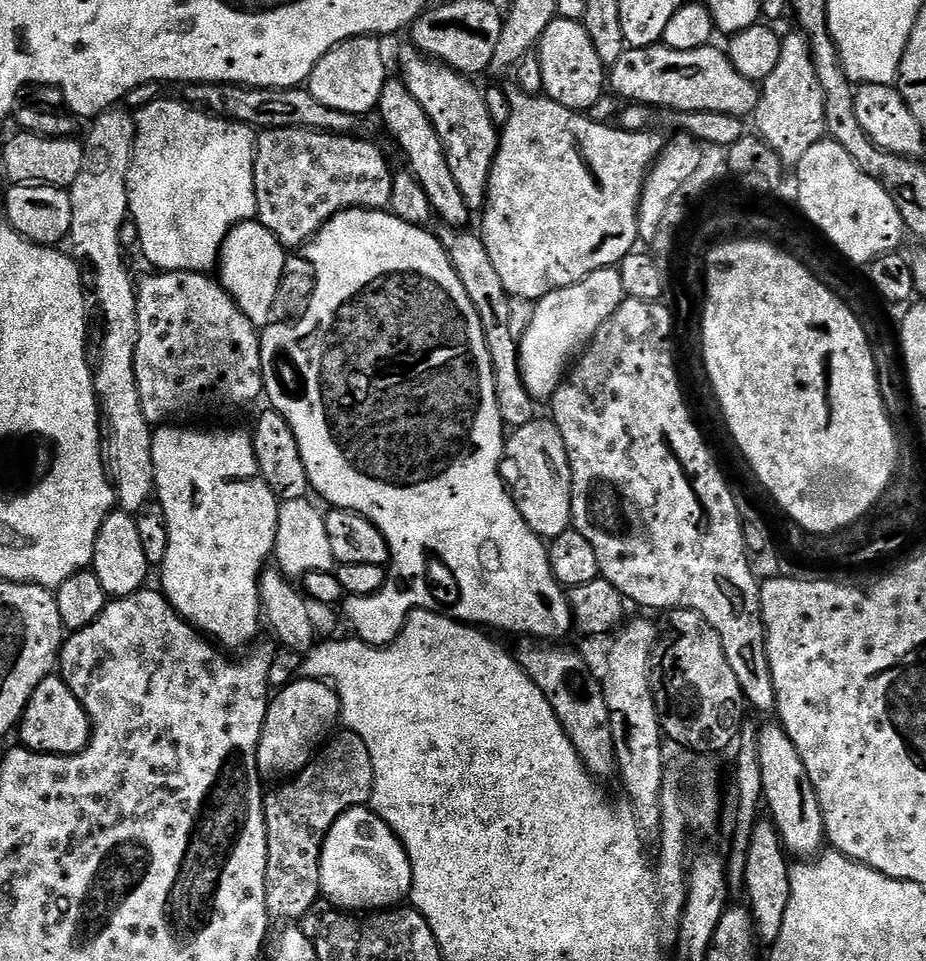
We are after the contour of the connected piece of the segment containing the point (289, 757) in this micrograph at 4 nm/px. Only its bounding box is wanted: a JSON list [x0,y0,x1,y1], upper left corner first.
[256,678,341,782]

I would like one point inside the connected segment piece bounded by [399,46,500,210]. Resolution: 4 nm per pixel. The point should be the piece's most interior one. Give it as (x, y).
(453, 102)

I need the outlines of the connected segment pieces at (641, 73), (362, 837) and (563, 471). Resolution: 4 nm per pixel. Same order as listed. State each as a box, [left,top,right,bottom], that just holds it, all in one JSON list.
[[610,46,760,118],[320,806,412,914],[500,419,572,542]]

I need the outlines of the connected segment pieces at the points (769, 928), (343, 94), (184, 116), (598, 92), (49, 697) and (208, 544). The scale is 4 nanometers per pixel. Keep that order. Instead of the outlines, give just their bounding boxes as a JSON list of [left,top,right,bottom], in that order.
[[743,819,790,945],[306,36,390,116],[128,98,257,272],[538,19,606,113],[19,674,92,756],[152,426,281,649]]

